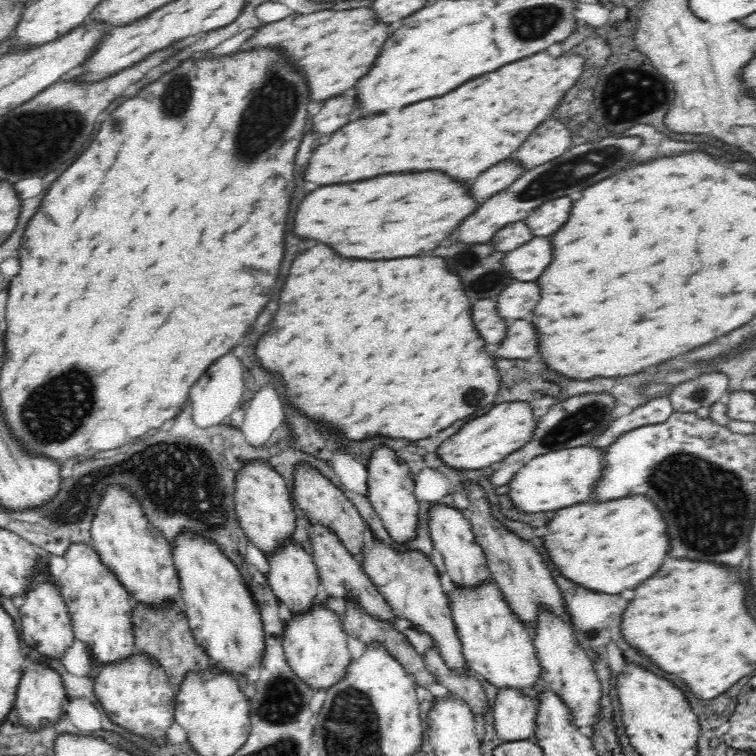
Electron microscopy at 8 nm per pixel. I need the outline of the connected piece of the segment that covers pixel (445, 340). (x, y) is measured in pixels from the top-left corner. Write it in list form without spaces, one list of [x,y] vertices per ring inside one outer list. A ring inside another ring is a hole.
[[[318,242],[304,254],[300,254],[290,268],[290,276],[286,278],[286,286],[280,296],[280,312],[278,320],[274,320],[278,332],[268,334],[258,342],[258,358],[266,368],[278,372],[288,384],[290,398],[304,408],[312,418],[326,418],[332,424],[340,426],[352,438],[366,438],[370,434],[388,434],[394,438],[408,438],[419,442],[418,448],[432,450],[430,438],[436,438],[434,450],[448,438],[446,428],[459,420],[471,418],[482,410],[487,410],[496,400],[501,387],[501,375],[494,354],[486,350],[486,340],[480,336],[474,318],[472,318],[472,302],[466,294],[466,286],[458,272],[454,272],[444,256],[408,256],[408,258],[392,258],[392,260],[360,260],[360,258],[344,258],[336,254],[336,250],[324,242]]]

